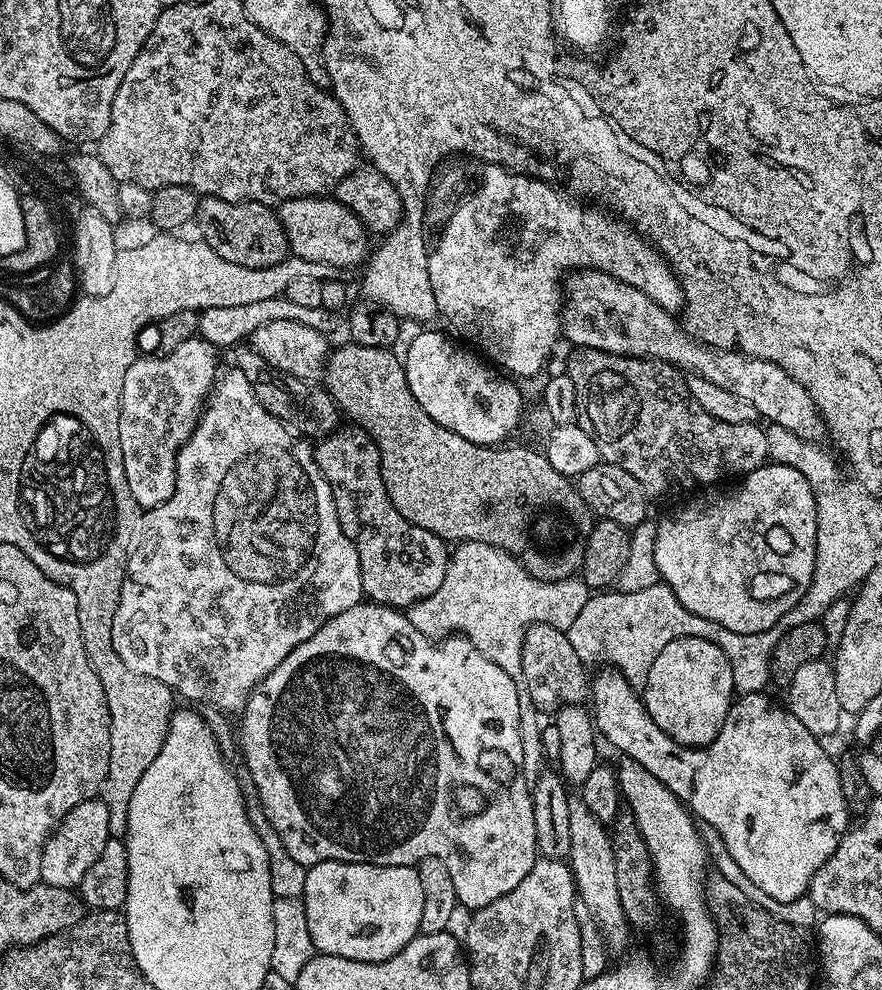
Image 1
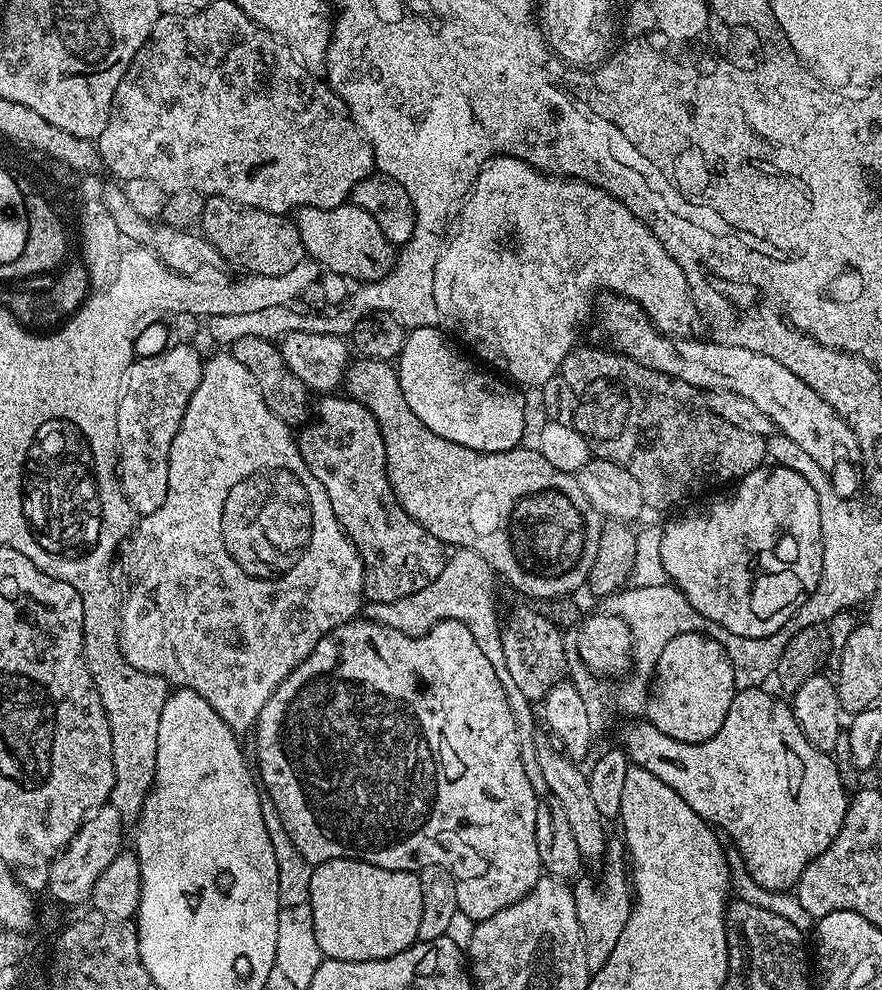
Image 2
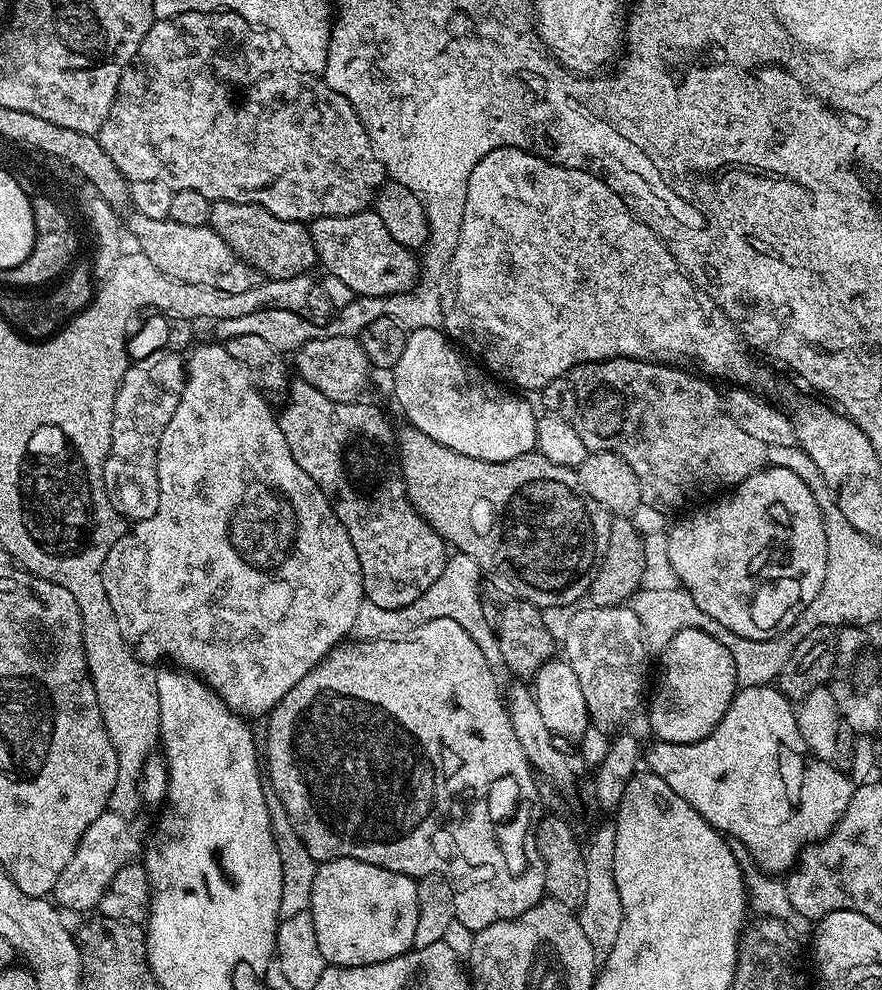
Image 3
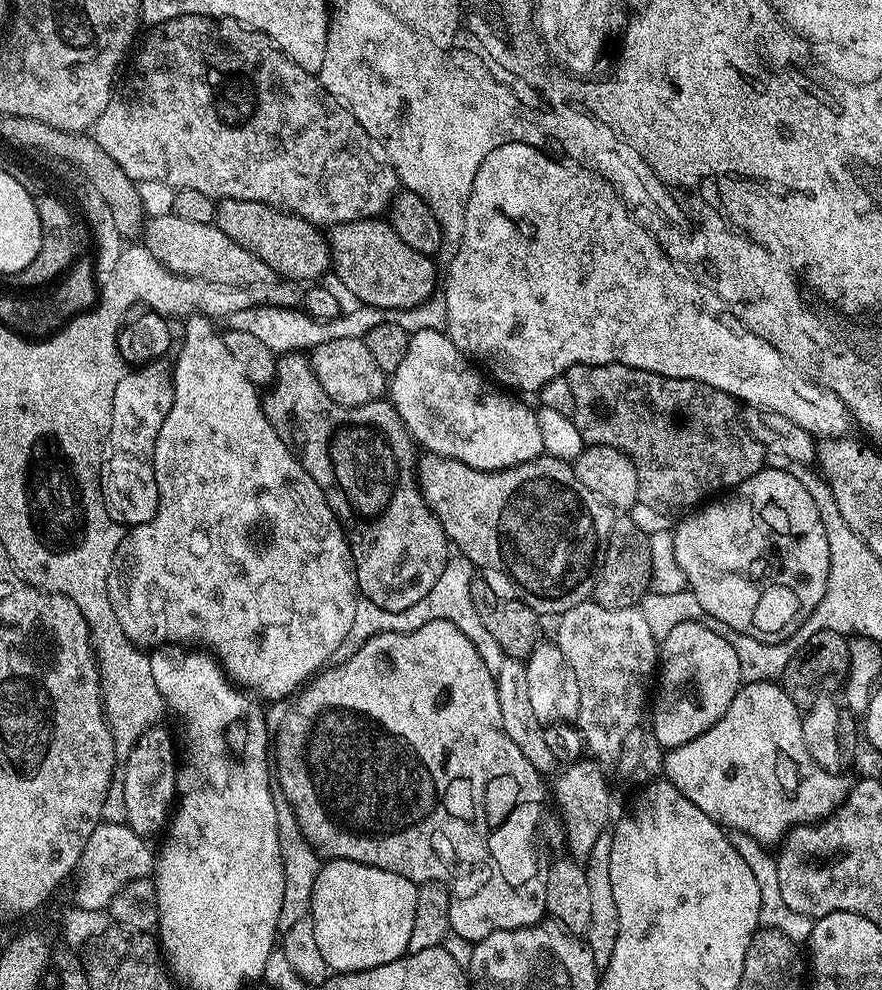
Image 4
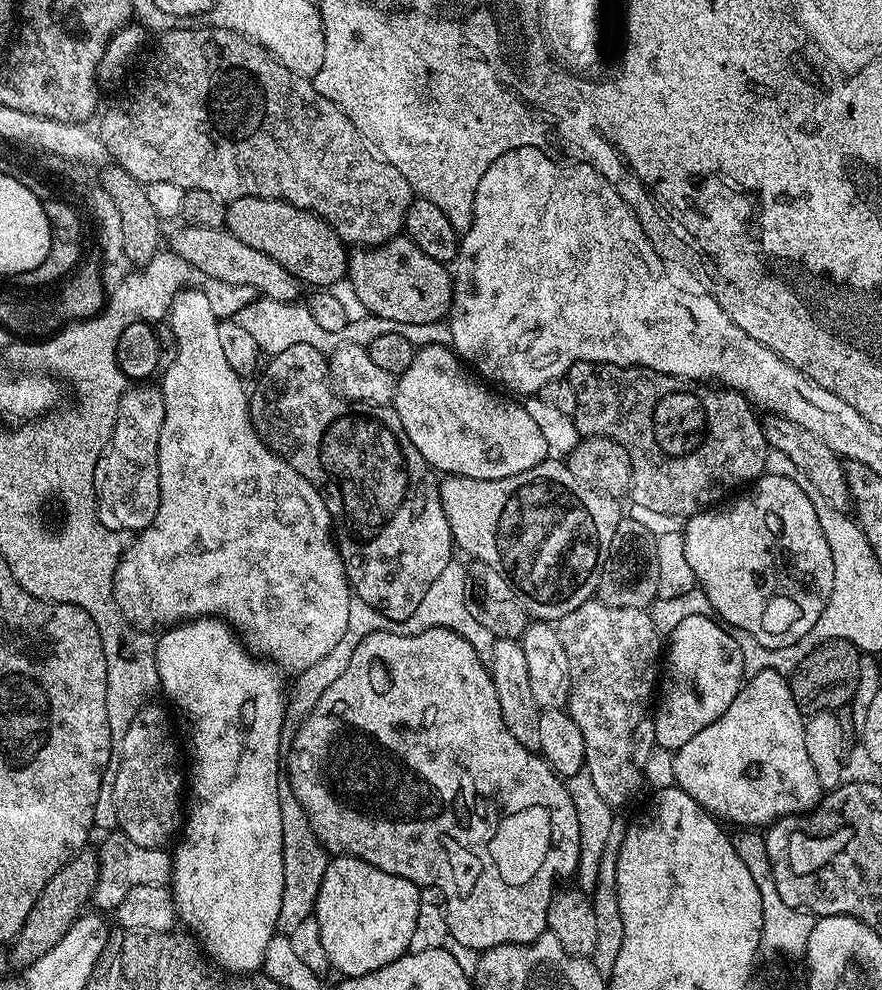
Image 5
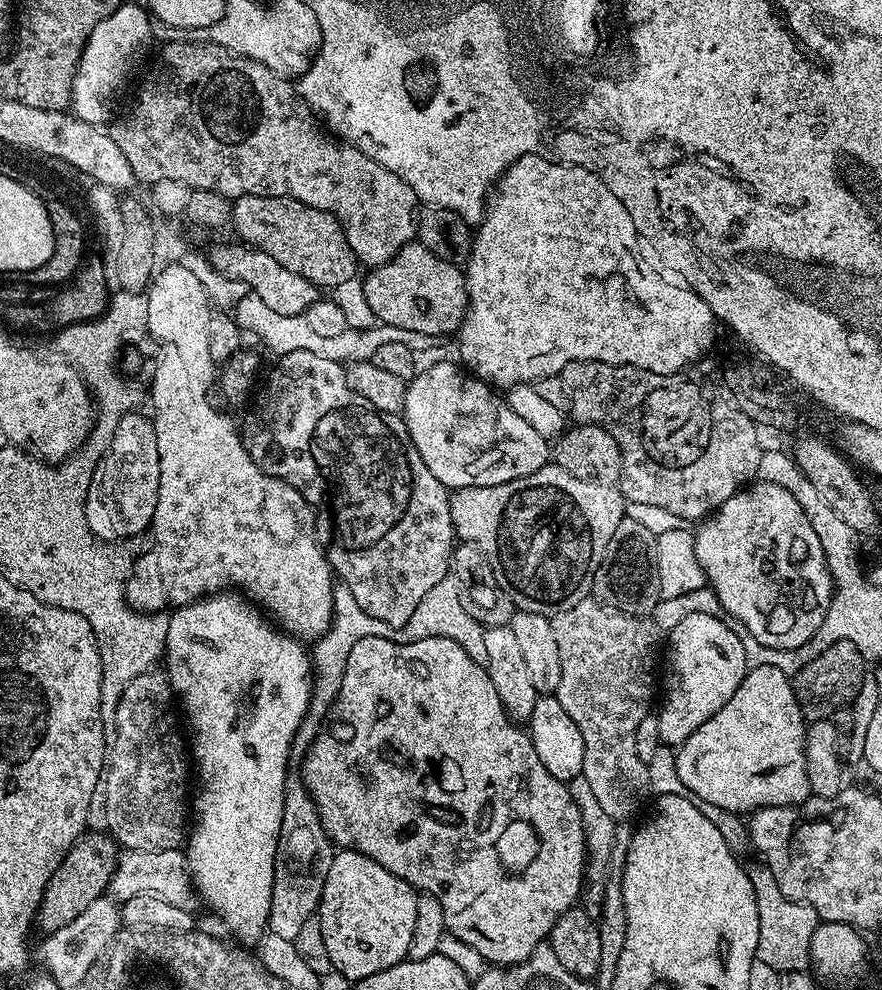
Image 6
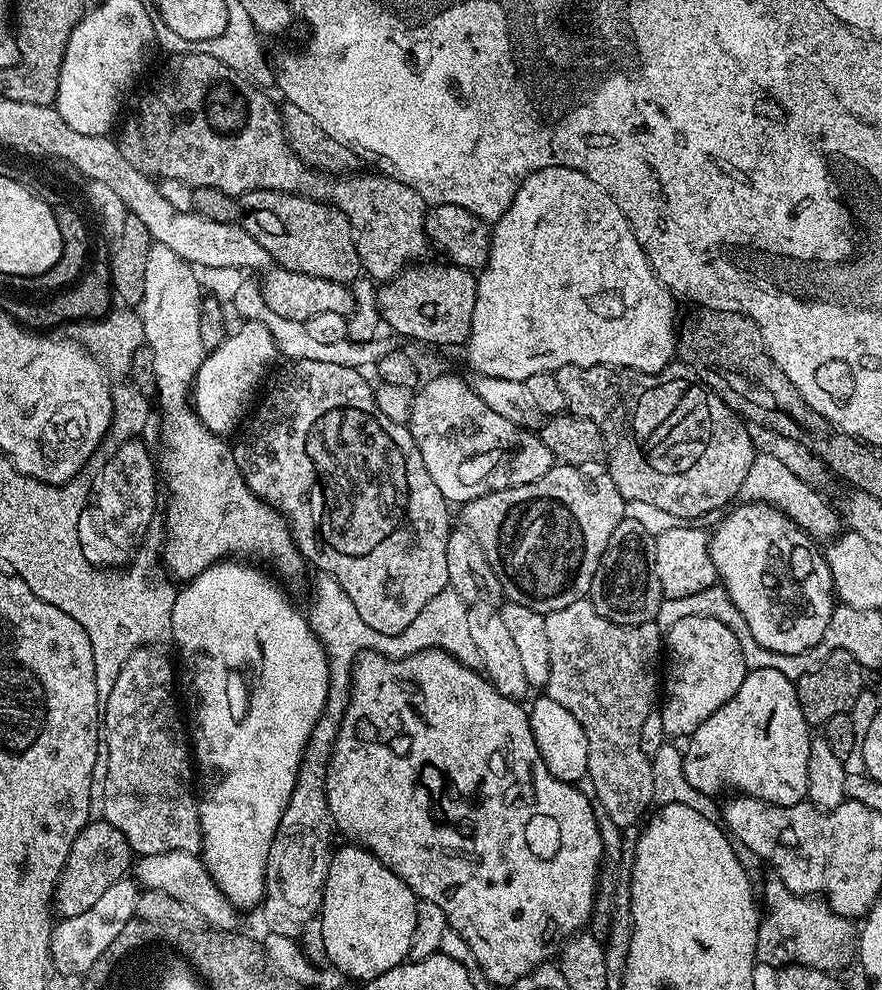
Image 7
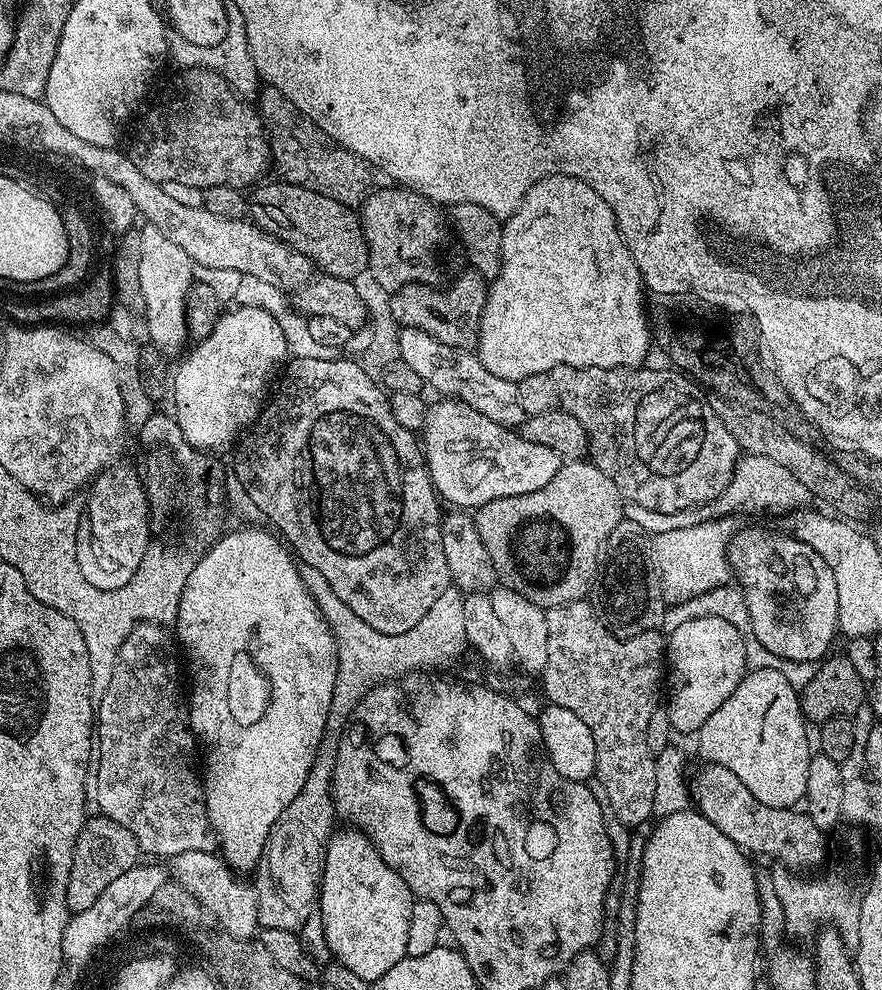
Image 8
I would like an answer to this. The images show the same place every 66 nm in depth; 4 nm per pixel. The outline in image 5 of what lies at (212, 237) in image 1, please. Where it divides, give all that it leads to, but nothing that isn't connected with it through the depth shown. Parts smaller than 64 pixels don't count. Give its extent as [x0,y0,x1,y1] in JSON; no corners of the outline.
[224,198,349,290]

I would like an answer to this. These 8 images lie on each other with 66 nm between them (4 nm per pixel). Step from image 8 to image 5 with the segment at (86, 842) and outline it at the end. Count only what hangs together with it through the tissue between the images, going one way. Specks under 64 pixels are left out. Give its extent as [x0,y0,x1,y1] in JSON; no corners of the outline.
[10,851,100,970]

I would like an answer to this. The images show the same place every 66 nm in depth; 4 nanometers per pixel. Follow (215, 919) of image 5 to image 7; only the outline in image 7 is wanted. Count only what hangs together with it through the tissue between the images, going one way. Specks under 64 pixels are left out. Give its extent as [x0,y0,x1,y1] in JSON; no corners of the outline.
[170,558,328,910]

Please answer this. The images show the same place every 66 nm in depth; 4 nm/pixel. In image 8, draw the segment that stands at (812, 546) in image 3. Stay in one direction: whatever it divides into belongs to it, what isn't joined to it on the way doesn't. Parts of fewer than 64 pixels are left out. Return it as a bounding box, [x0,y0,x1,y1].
[728,528,841,662]

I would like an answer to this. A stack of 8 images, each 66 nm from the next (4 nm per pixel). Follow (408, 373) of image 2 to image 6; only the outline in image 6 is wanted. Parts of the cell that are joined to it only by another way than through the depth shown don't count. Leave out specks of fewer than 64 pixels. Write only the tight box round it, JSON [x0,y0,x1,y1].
[402,360,549,490]

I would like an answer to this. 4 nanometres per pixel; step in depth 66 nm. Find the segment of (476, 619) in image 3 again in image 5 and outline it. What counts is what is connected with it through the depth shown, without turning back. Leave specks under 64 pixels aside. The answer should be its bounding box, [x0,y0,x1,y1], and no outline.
[286,562,494,726]

